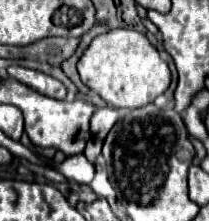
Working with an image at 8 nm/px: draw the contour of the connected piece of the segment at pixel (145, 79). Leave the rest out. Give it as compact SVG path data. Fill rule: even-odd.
M109 30L89 44L77 62L81 82L97 92L113 108L141 108L163 94L171 82L171 72L151 42L135 30Z

